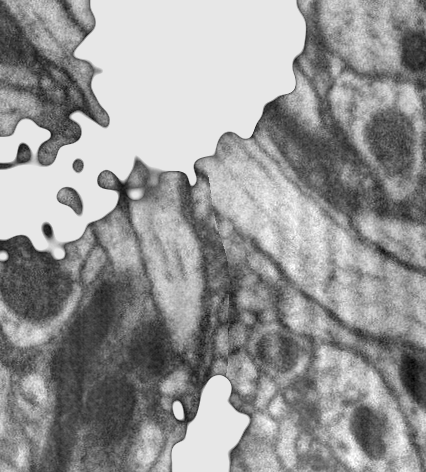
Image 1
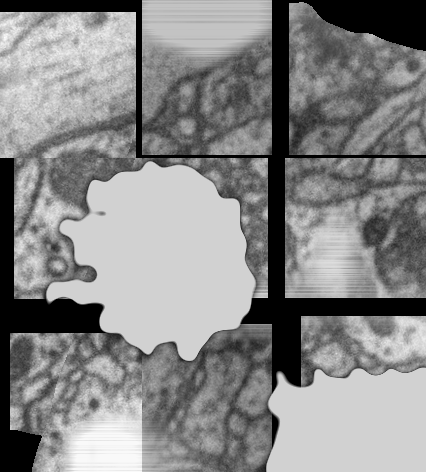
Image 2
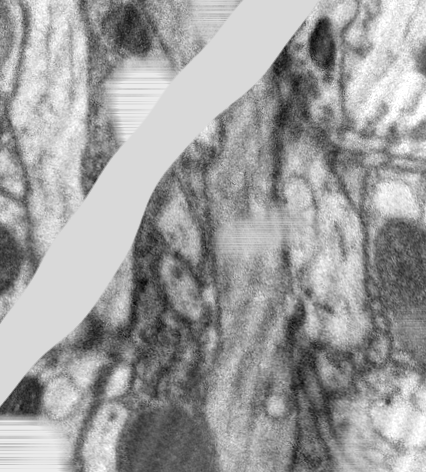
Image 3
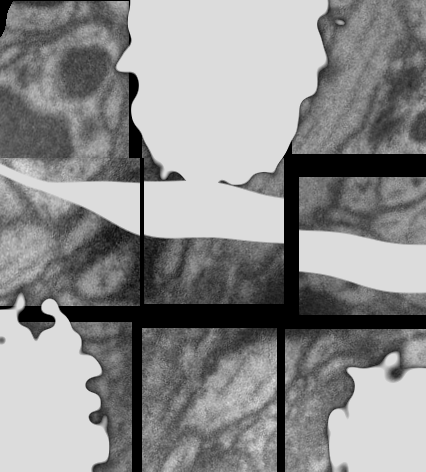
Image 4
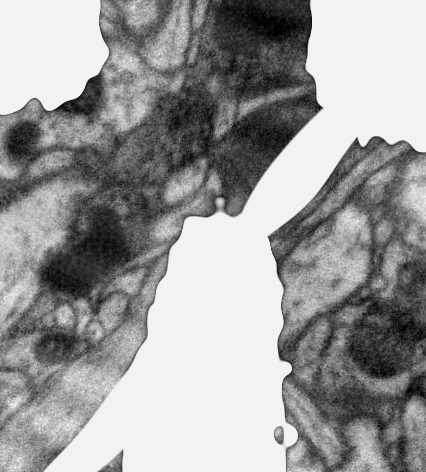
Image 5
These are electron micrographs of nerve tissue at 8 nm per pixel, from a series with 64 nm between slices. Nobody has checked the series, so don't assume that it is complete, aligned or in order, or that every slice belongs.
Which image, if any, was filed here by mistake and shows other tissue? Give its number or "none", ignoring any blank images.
2

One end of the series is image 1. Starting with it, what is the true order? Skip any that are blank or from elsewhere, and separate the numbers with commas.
1, 4, 5, 3

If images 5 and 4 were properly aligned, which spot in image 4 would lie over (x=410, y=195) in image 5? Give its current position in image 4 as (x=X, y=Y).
(x=206, y=466)

